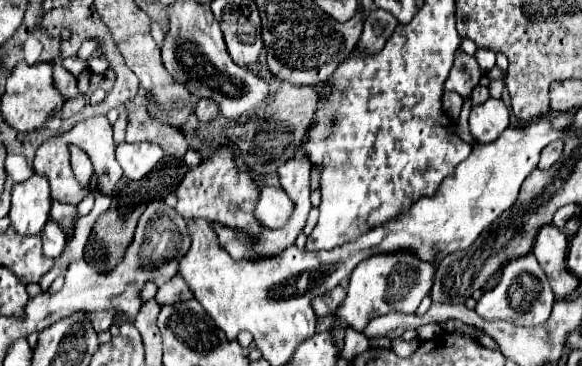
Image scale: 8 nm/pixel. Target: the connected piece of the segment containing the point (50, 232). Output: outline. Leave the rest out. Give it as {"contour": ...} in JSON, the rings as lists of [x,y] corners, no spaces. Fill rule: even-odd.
{"contour":[[[55,221],[47,223],[41,239],[43,239],[43,255],[45,257],[57,259],[63,253],[65,239],[63,239],[63,231],[59,231],[59,227],[55,227]]]}

